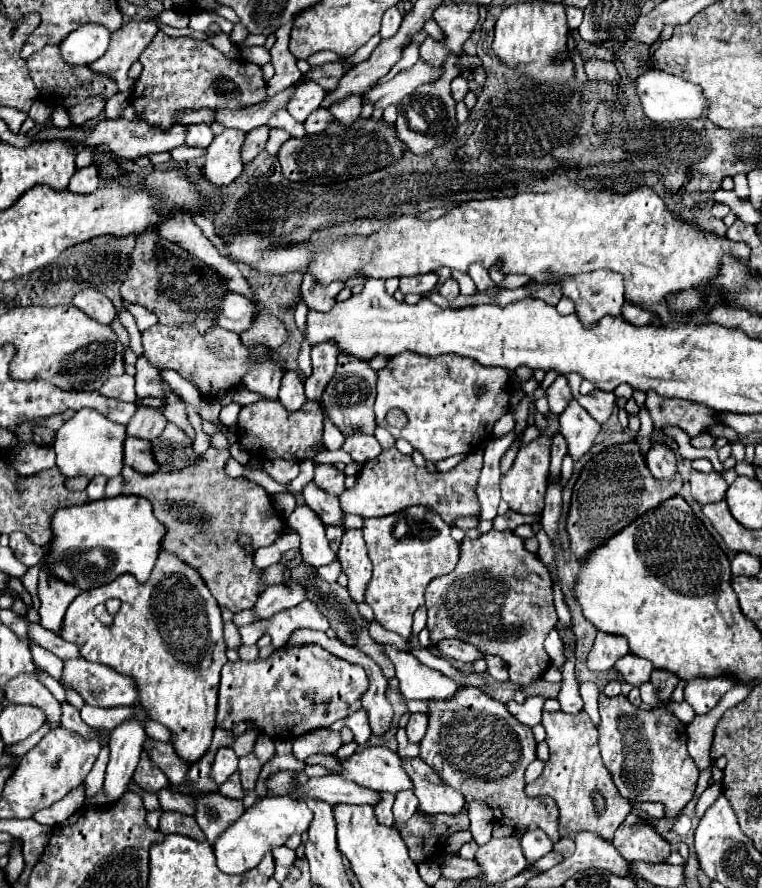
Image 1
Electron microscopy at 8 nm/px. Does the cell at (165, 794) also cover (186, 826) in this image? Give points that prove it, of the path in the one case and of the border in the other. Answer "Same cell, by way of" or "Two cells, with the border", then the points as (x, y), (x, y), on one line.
Two cells, with the border (162, 811), (176, 812), (179, 814), (184, 814), (185, 816), (195, 817)

